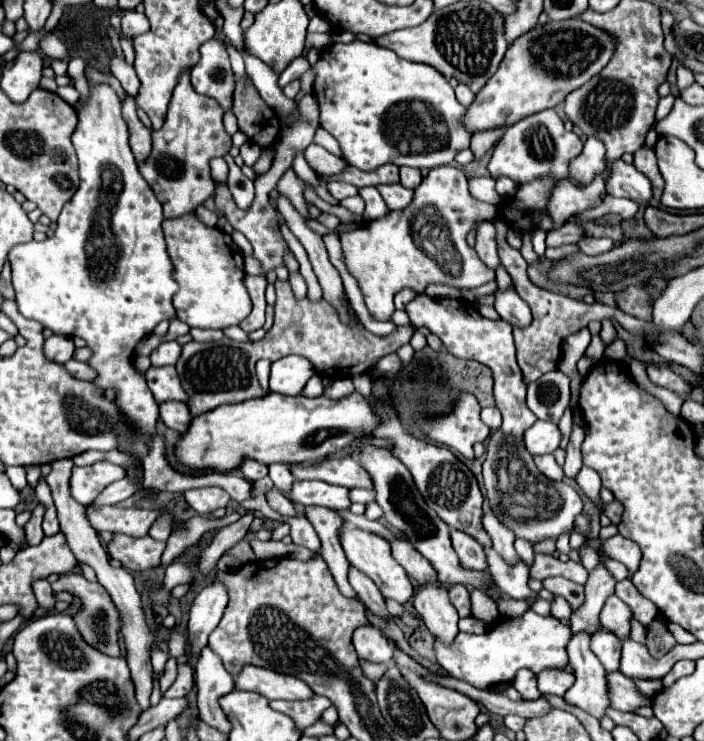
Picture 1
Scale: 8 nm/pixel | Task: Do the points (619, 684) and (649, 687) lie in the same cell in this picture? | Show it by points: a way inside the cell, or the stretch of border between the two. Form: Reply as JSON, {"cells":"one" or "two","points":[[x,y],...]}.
{"cells":"two","points":[[632,678],[634,684],[636,684],[636,688],[638,688],[641,693],[644,693],[646,696],[652,698]]}

